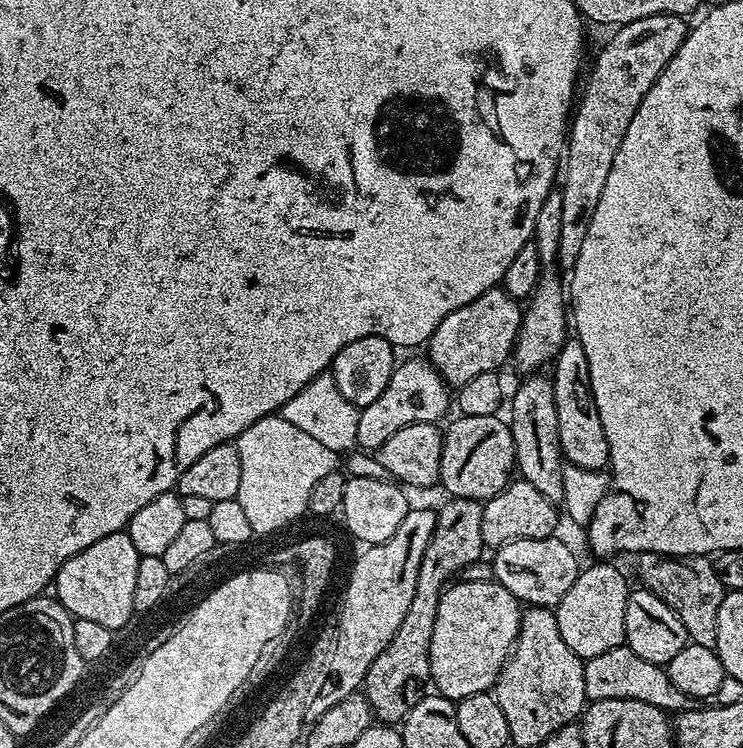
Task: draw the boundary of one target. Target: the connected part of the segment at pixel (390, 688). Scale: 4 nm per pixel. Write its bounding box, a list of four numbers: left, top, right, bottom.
[362,498,486,726]

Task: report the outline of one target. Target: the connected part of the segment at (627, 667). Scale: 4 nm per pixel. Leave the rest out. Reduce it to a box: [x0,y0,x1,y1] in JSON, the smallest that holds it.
[584,646,698,714]

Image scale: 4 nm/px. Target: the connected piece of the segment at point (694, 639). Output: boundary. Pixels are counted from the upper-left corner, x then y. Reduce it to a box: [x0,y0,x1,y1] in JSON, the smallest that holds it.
[635,552,725,648]

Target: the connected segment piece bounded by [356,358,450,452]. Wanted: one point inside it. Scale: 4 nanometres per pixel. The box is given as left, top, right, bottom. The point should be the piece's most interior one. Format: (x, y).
(416, 393)

